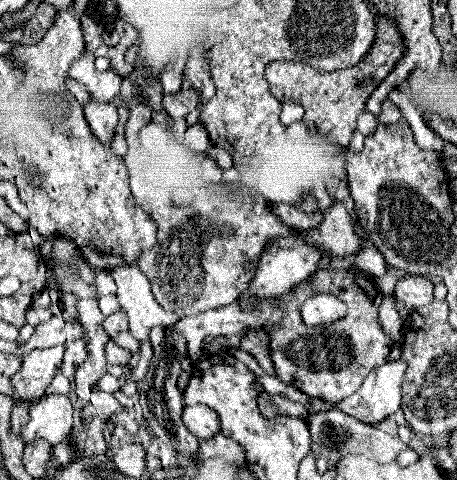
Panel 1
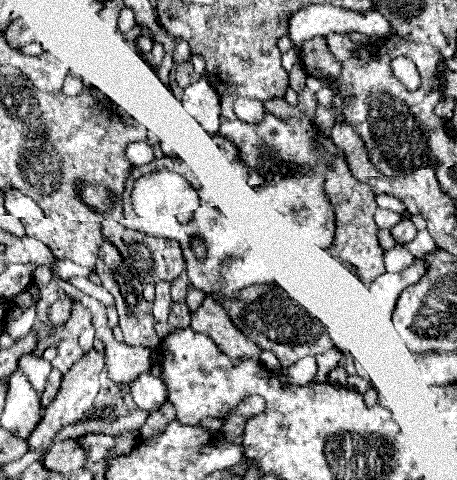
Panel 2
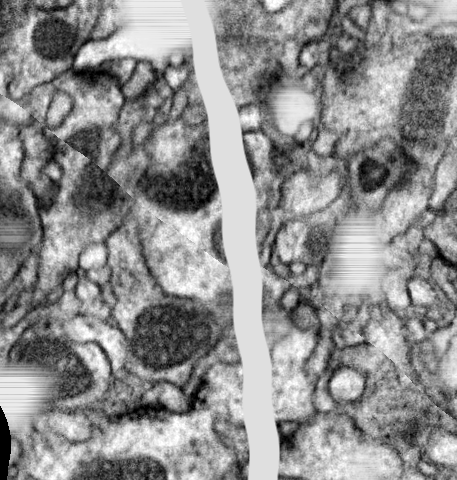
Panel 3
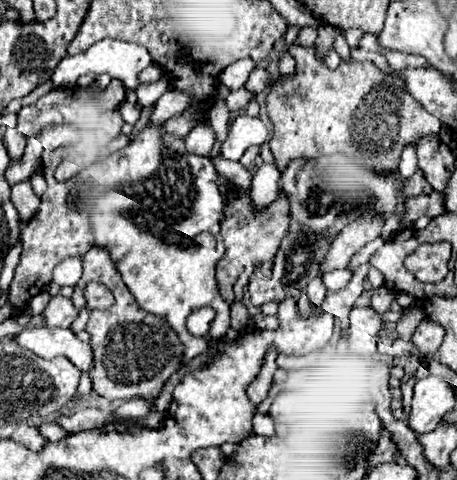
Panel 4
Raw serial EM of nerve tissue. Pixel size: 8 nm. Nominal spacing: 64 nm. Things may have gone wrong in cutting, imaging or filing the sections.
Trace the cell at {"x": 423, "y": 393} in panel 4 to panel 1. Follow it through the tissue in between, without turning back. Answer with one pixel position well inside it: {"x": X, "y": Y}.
{"x": 50, "y": 418}

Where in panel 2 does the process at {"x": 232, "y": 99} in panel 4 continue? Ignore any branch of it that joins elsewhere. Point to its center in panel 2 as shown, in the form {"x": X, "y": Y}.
{"x": 182, "y": 51}

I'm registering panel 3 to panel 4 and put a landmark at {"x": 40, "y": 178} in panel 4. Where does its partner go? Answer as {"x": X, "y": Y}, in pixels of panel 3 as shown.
{"x": 58, "y": 165}

